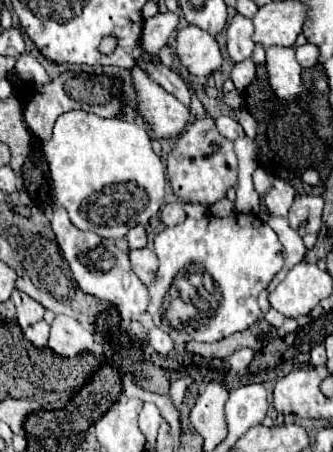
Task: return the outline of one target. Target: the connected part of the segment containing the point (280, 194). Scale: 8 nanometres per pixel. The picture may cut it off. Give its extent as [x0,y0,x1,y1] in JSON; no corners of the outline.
[264,179,294,217]

